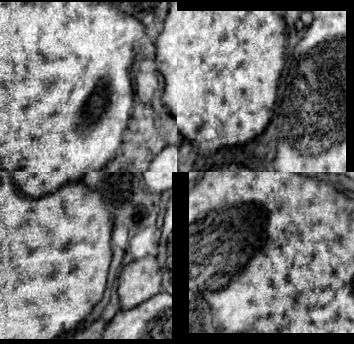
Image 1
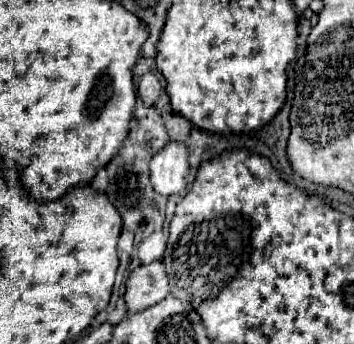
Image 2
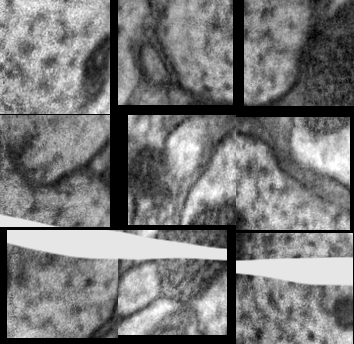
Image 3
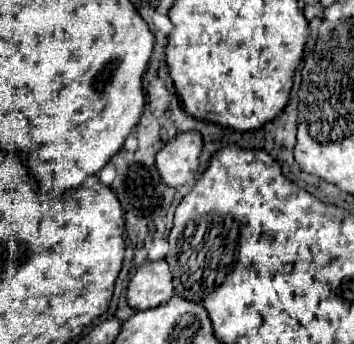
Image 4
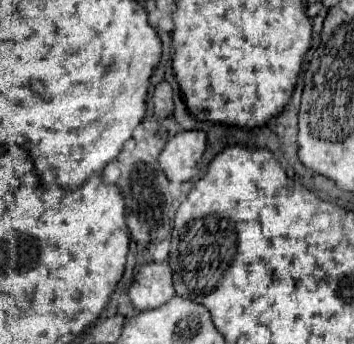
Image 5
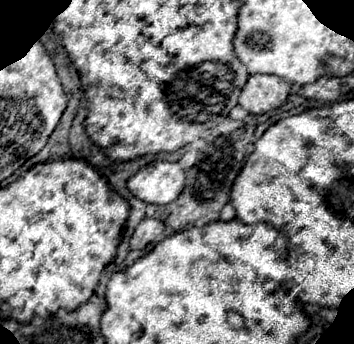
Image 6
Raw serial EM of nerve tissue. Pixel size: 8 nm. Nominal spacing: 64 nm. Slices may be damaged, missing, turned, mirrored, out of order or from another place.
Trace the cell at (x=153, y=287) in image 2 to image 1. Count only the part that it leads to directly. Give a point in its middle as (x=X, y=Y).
(x=140, y=280)

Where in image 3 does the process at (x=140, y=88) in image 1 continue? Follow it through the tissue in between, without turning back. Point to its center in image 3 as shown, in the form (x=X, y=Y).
(x=153, y=68)

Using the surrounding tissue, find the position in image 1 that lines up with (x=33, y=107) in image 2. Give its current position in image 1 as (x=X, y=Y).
(x=32, y=108)

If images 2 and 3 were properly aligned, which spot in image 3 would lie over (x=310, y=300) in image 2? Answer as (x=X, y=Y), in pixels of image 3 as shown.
(x=305, y=319)

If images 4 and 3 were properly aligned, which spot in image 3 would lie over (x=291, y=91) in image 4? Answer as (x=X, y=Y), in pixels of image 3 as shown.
(x=301, y=70)

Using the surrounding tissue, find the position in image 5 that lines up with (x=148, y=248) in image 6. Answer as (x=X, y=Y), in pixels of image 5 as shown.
(x=155, y=93)

